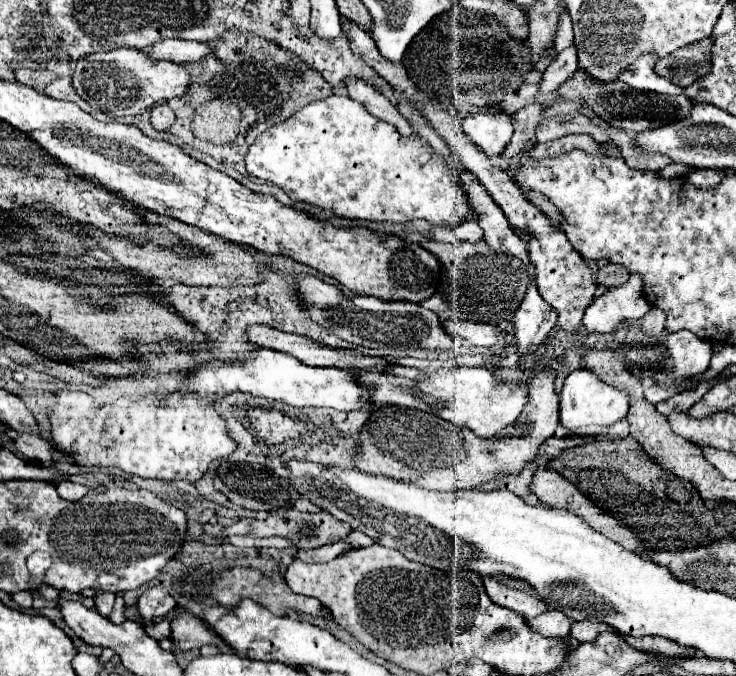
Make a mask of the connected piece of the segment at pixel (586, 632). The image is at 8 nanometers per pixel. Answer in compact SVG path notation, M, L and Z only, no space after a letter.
M590 620L573 621L569 636L578 640L580 643L593 642L598 638L598 634L604 632L604 630L614 632L610 626L606 626L606 624L602 624L602 622L590 622Z

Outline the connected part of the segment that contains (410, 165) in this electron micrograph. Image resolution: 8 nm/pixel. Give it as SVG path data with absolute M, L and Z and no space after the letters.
M334 94L326 100L312 102L286 122L260 134L246 154L246 170L254 178L278 184L296 202L334 210L342 218L376 222L426 220L432 226L456 228L458 224L478 216L470 206L460 180L426 140L418 134L408 138L400 136L392 124L376 120L362 104L356 104L356 100L346 94Z

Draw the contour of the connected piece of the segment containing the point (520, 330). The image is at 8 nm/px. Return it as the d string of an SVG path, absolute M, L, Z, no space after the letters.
M536 282L528 284L524 300L520 302L512 322L514 322L514 336L518 342L518 350L522 356L536 354L548 332L556 326L558 314L546 300L540 296Z

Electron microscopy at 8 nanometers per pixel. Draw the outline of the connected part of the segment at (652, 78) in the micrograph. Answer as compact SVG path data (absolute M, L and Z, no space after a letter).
M654 52L640 54L626 70L620 72L620 80L630 84L632 88L644 88L644 90L652 90L652 92L660 92L660 94L672 94L672 96L682 94L682 88L678 88L670 80L654 74L656 60L658 58Z

